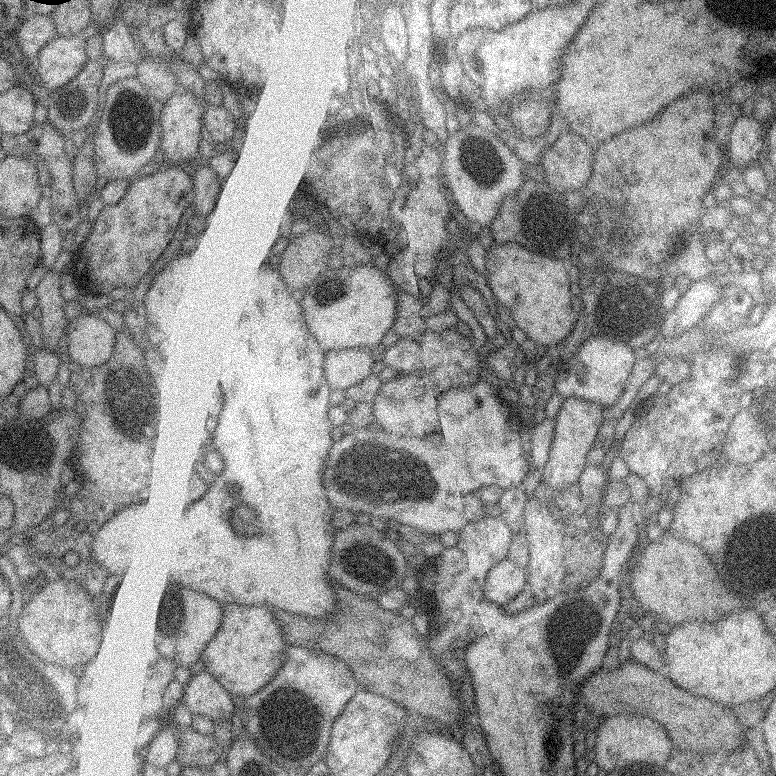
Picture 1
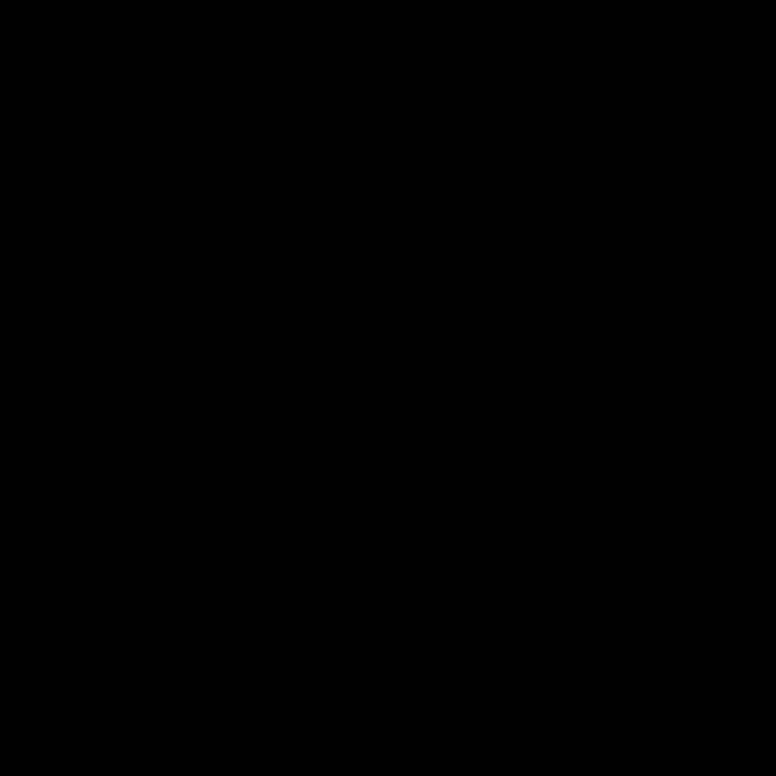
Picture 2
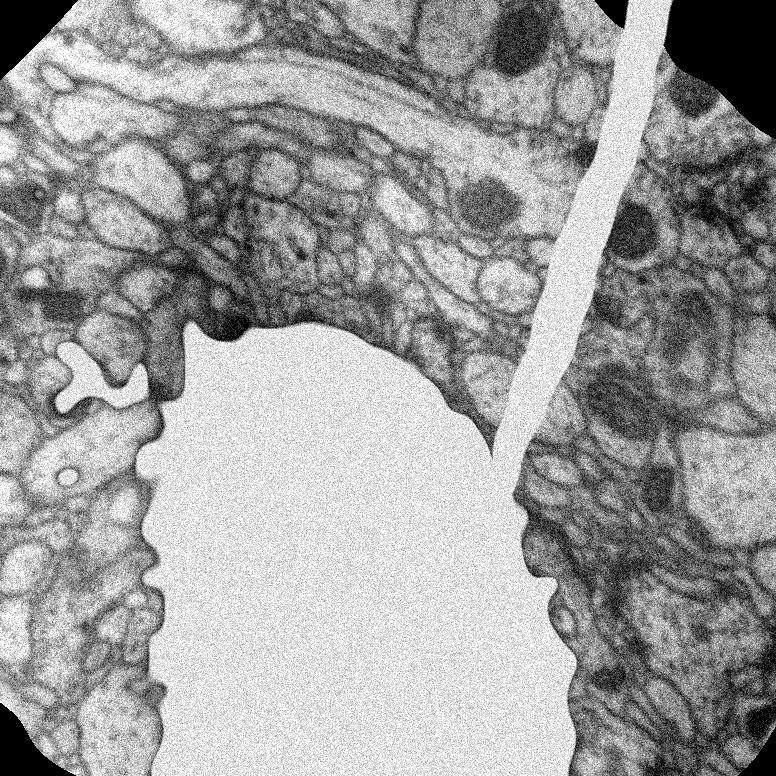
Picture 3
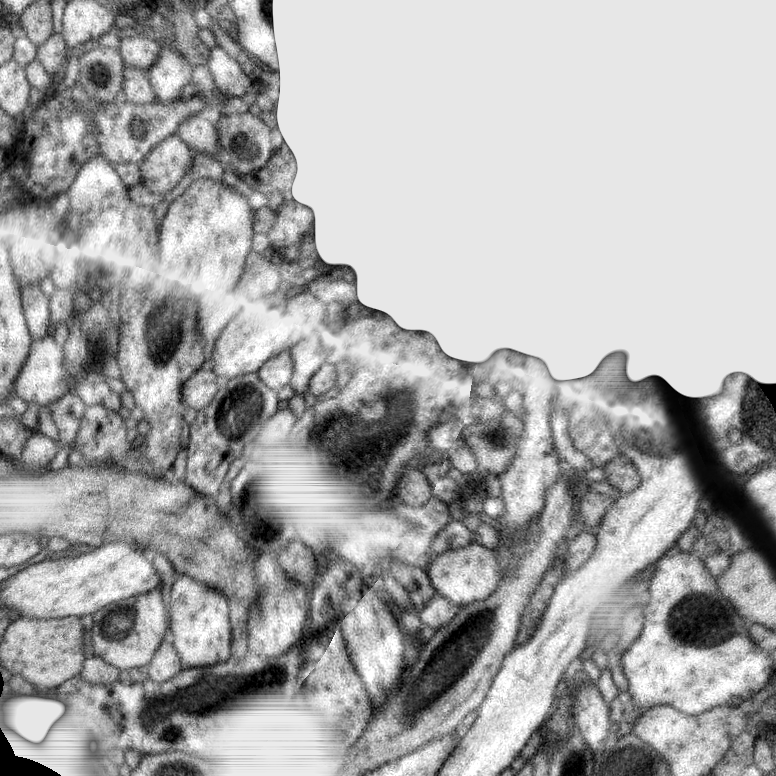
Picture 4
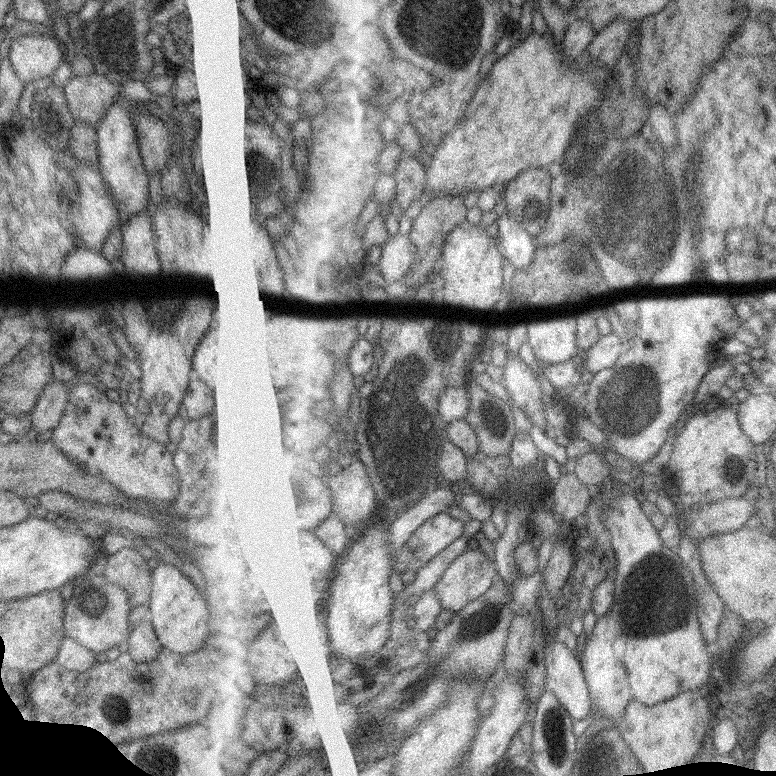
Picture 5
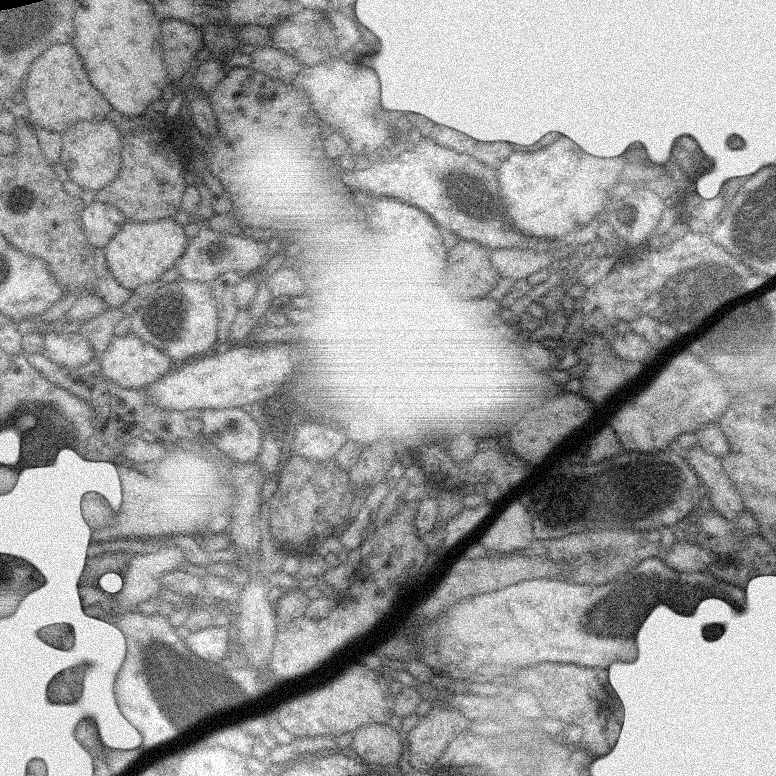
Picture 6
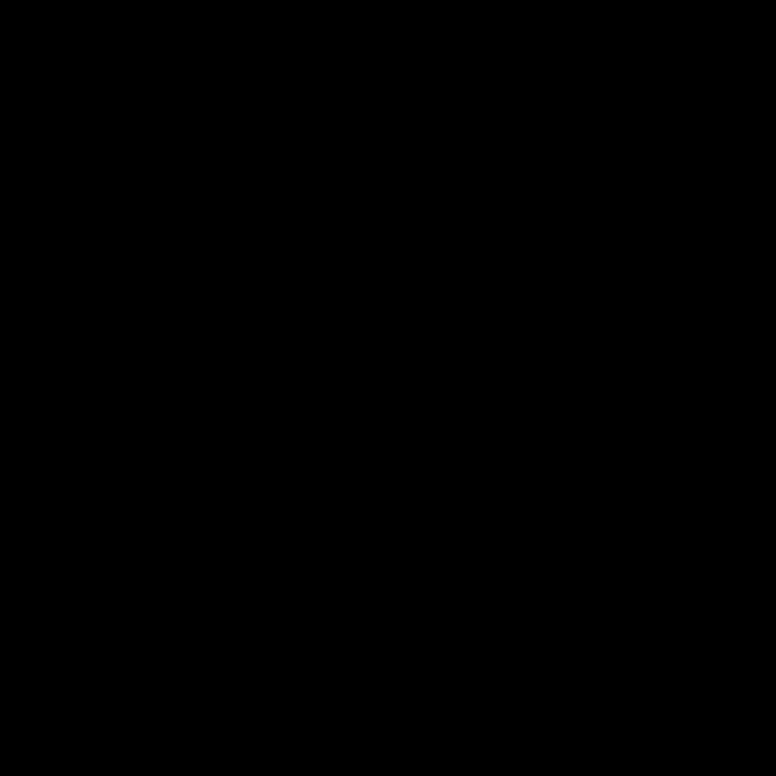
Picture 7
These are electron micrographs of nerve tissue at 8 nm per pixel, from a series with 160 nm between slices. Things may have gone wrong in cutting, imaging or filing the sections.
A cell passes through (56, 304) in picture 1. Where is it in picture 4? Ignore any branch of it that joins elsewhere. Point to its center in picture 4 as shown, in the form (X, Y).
(67, 414)

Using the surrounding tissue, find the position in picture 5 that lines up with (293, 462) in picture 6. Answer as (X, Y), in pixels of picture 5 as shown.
(456, 484)

